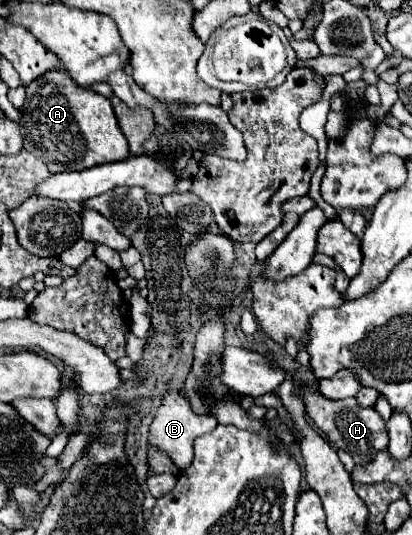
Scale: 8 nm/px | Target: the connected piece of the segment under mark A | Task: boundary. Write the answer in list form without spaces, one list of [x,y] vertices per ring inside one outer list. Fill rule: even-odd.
[[[63,67],[43,73],[39,79],[31,81],[25,91],[25,103],[19,107],[23,147],[41,159],[51,173],[83,171],[117,159],[123,161],[129,155],[111,101],[93,89],[77,85]]]

